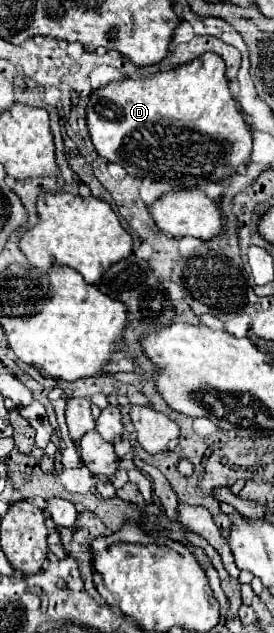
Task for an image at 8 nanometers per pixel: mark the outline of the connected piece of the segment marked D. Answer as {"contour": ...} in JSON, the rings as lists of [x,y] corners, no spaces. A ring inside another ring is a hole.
{"contour":[[[204,54],[202,58],[196,58],[196,60],[192,60],[192,62],[184,64],[184,66],[170,68],[170,70],[160,70],[154,76],[148,76],[148,78],[124,78],[124,80],[110,82],[110,84],[94,90],[90,94],[90,100],[88,100],[88,106],[86,106],[86,124],[88,124],[92,144],[94,144],[96,152],[104,160],[124,166],[124,170],[130,176],[150,178],[150,180],[156,180],[156,182],[170,184],[172,188],[190,188],[190,186],[202,188],[208,182],[222,180],[222,178],[230,176],[230,170],[242,168],[248,162],[250,152],[252,152],[252,134],[250,134],[250,130],[248,130],[248,126],[246,126],[246,122],[244,122],[244,118],[242,118],[232,94],[228,90],[228,78],[226,78],[226,72],[224,72],[224,60],[220,60],[220,56],[214,56],[214,54]]]}

